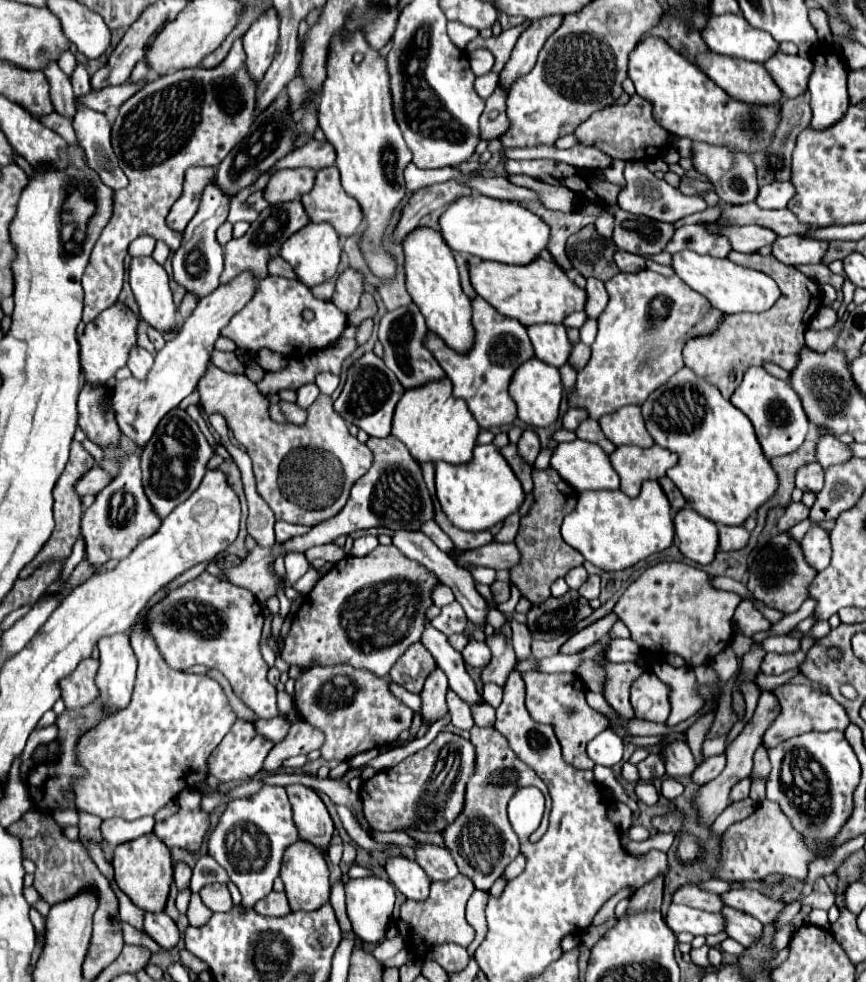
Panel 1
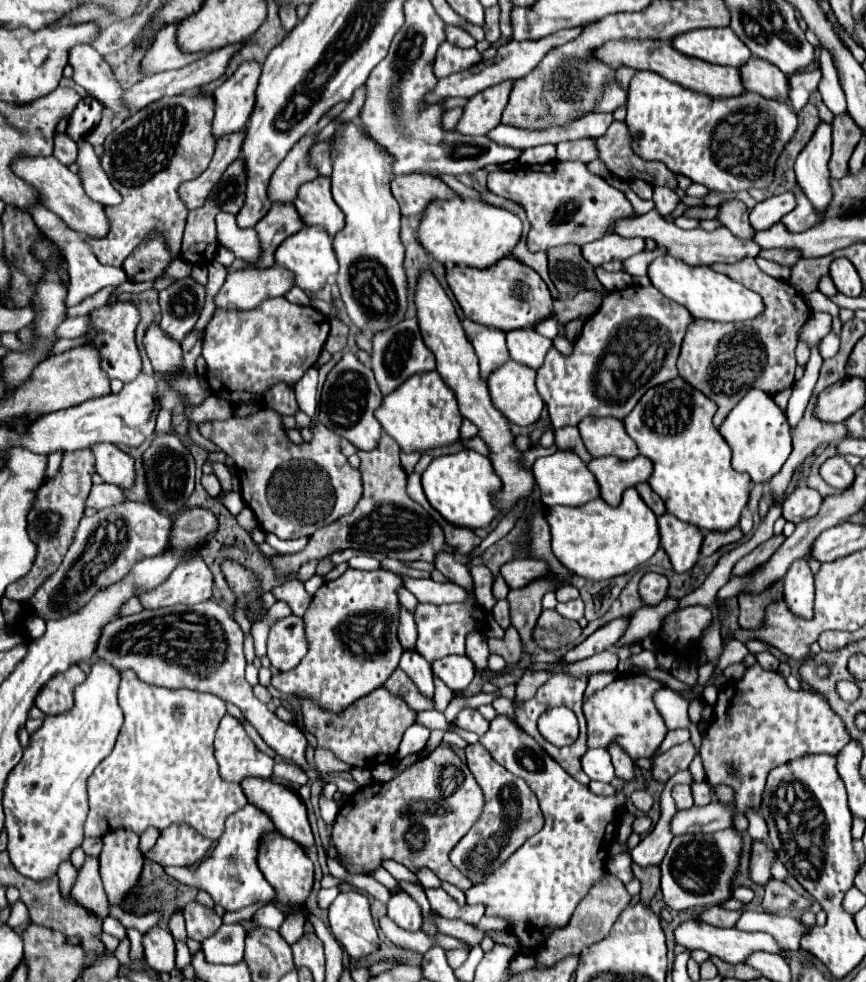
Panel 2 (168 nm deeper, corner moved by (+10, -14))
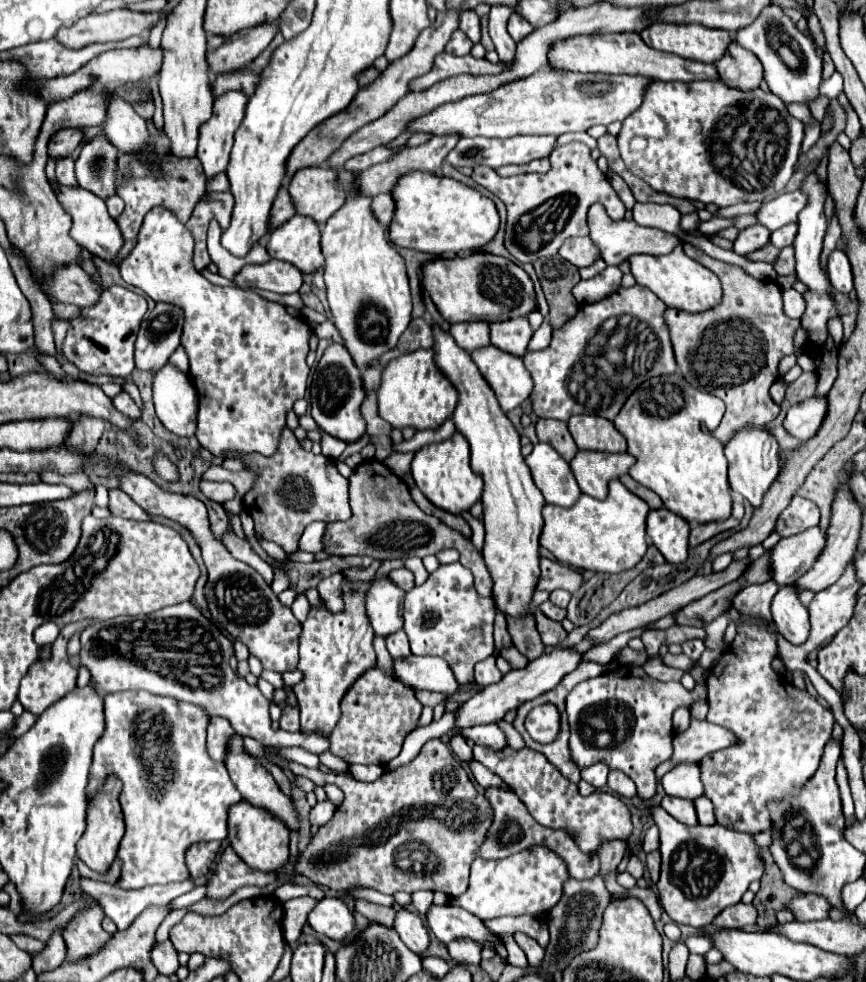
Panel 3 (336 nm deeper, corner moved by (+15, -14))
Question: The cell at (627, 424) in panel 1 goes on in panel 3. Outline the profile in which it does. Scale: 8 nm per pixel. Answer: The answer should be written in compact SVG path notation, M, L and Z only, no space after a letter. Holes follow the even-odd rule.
M572 416L568 430L580 450L626 452L626 440L610 420L600 416Z

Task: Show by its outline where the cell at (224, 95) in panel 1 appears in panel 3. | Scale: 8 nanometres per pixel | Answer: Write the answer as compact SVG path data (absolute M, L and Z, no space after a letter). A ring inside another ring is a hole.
M148 120L148 130L150 130L150 138L156 146L156 154L158 158L162 160L162 176L156 178L152 176L152 172L142 164L138 162L134 156L128 156L128 154L120 154L118 156L118 196L126 202L126 208L122 212L122 216L116 220L120 230L122 230L122 236L124 236L124 248L120 250L120 256L126 258L132 248L136 246L136 236L138 236L138 230L142 226L142 220L146 216L146 212L150 212L156 204L164 204L166 208L170 208L180 222L188 222L194 206L198 204L198 200L206 194L206 176L200 168L200 162L196 158L192 160L180 160L180 158L174 158L168 154L168 160L166 160L166 152L170 148L168 144L168 136L164 132L158 132L152 124L152 120Z

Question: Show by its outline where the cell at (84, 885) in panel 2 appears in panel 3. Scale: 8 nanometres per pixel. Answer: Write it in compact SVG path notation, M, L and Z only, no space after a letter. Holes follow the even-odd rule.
M94 906L94 908L90 908L90 912L76 916L66 926L62 936L68 946L68 952L66 952L68 962L76 962L76 960L96 954L112 938L112 934L102 930L102 926L100 926L102 918L104 918L102 908Z

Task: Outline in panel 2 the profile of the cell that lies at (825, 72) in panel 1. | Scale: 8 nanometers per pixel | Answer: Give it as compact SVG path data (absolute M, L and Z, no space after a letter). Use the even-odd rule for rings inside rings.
M821 120L815 128L811 140L805 144L801 154L795 160L797 184L803 188L815 210L825 212L831 200L829 188L829 168L827 162L831 158L831 124Z

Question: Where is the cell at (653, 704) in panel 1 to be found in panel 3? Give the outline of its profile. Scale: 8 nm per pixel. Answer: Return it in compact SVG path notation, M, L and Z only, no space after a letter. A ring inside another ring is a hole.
M616 666L610 672L604 672L602 676L590 678L580 682L566 700L566 714L570 724L570 740L568 746L572 750L572 762L584 770L596 762L608 764L612 770L622 770L626 776L630 776L638 788L638 796L642 800L650 800L656 794L656 766L662 764L672 756L672 716L681 705L693 705L699 700L707 699L707 687L697 683L694 690L688 691L680 682L660 682L656 678L650 678L642 668L634 666Z

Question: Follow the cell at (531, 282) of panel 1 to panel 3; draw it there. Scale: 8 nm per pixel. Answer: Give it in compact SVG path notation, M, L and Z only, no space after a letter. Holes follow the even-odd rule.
M474 252L470 256L454 256L454 258L436 258L422 266L420 284L422 290L436 304L442 318L450 324L474 322L474 320L500 322L526 316L532 310L536 310L534 286L528 274L508 258L490 252Z

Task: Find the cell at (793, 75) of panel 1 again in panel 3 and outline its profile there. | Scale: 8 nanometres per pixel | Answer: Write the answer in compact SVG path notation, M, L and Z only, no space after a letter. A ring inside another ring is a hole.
M732 40L728 52L716 62L716 70L724 84L740 90L754 90L762 80L760 60L756 60L746 48L740 48L736 40Z

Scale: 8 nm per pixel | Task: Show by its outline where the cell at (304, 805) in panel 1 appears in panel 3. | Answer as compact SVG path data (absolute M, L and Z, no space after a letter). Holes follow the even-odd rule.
M236 734L232 736L232 740L228 740L228 756L224 760L226 764L226 770L230 772L230 778L234 782L234 786L238 788L238 792L242 794L242 798L250 804L256 804L264 810L270 810L274 816L278 816L290 830L296 830L298 828L298 814L292 806L292 800L288 796L284 796L276 784L276 780L272 778L272 774L264 768L264 764L260 764L256 758L252 758L246 748L244 748L244 742L242 742L242 736Z

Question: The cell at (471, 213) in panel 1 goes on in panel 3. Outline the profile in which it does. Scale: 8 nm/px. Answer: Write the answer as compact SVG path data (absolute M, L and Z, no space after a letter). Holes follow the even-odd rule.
M410 172L396 182L392 198L396 200L396 212L388 232L396 246L430 254L472 254L488 244L498 232L500 218L494 202L454 178Z

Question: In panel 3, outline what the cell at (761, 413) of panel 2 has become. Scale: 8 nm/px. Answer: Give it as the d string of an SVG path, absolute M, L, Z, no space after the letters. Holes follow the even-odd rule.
M742 428L736 432L736 436L724 446L724 454L728 458L728 482L734 492L740 492L752 508L760 508L762 496L770 488L772 480L778 476L778 444L776 440L764 430L764 428Z

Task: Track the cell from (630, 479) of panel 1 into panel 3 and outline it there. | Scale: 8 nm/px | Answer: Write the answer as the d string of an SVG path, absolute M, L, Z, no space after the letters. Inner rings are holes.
M578 450L570 462L570 470L584 494L604 500L608 496L608 480L628 474L628 468L634 462L636 460L626 452L610 454Z

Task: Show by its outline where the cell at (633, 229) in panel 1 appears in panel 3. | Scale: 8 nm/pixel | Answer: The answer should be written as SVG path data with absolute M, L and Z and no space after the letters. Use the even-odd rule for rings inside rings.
M568 238L558 254L568 260L570 264L574 264L576 268L582 268L582 266L590 266L594 264L594 260L600 258L600 252L596 250L596 246L592 244L590 238Z

